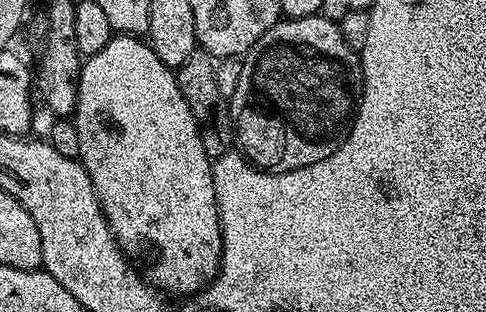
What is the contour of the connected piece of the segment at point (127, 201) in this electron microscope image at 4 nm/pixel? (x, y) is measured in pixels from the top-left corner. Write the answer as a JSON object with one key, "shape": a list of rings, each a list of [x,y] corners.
{"shape":[[[126,32],[113,36],[109,40],[109,44],[105,44],[105,48],[101,48],[101,52],[90,55],[82,63],[73,121],[77,128],[77,136],[81,140],[81,152],[78,159],[93,180],[97,200],[101,204],[103,215],[113,232],[116,244],[123,249],[128,259],[135,260],[135,257],[139,257],[140,263],[138,262],[138,265],[141,267],[142,273],[156,290],[166,292],[168,295],[188,296],[202,289],[208,282],[212,282],[216,274],[219,273],[219,261],[223,259],[223,229],[219,223],[219,205],[215,199],[213,176],[211,175],[213,162],[208,158],[205,148],[201,144],[199,126],[195,122],[195,117],[185,96],[181,96],[181,88],[177,84],[175,76],[176,71],[164,64],[157,56],[157,52],[153,52],[153,48],[142,37],[132,36]]]}

